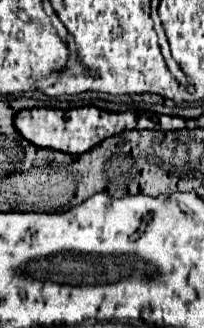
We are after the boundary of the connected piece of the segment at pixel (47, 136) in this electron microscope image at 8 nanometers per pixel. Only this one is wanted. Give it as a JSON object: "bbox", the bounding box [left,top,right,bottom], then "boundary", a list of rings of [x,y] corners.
{"bbox":[16,107,130,155],"boundary":[[[78,107],[78,109],[24,109],[16,115],[16,129],[20,135],[36,147],[48,147],[62,153],[80,155],[90,151],[104,139],[130,129],[130,111],[110,113],[98,107]]]}

